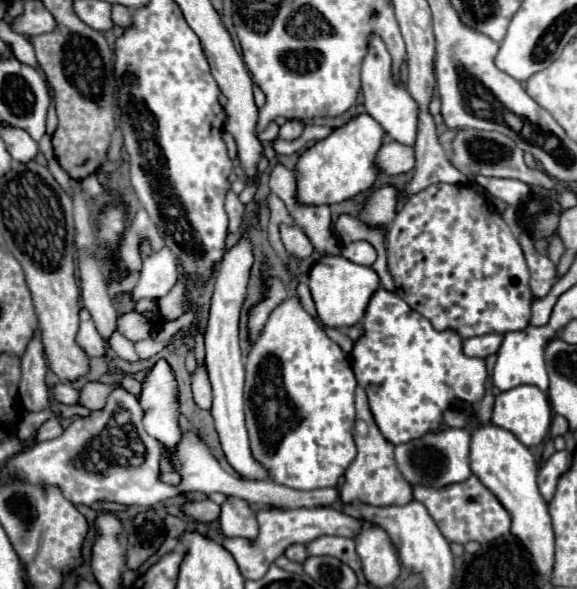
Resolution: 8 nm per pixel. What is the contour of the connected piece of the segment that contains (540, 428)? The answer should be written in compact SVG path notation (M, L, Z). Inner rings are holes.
M529 384L501 392L495 396L495 402L493 402L491 424L499 426L503 430L509 430L511 434L515 434L519 438L519 442L523 442L529 448L537 446L543 442L543 438L549 432L549 424L551 424L549 398L543 390L539 390L537 386L529 386Z

